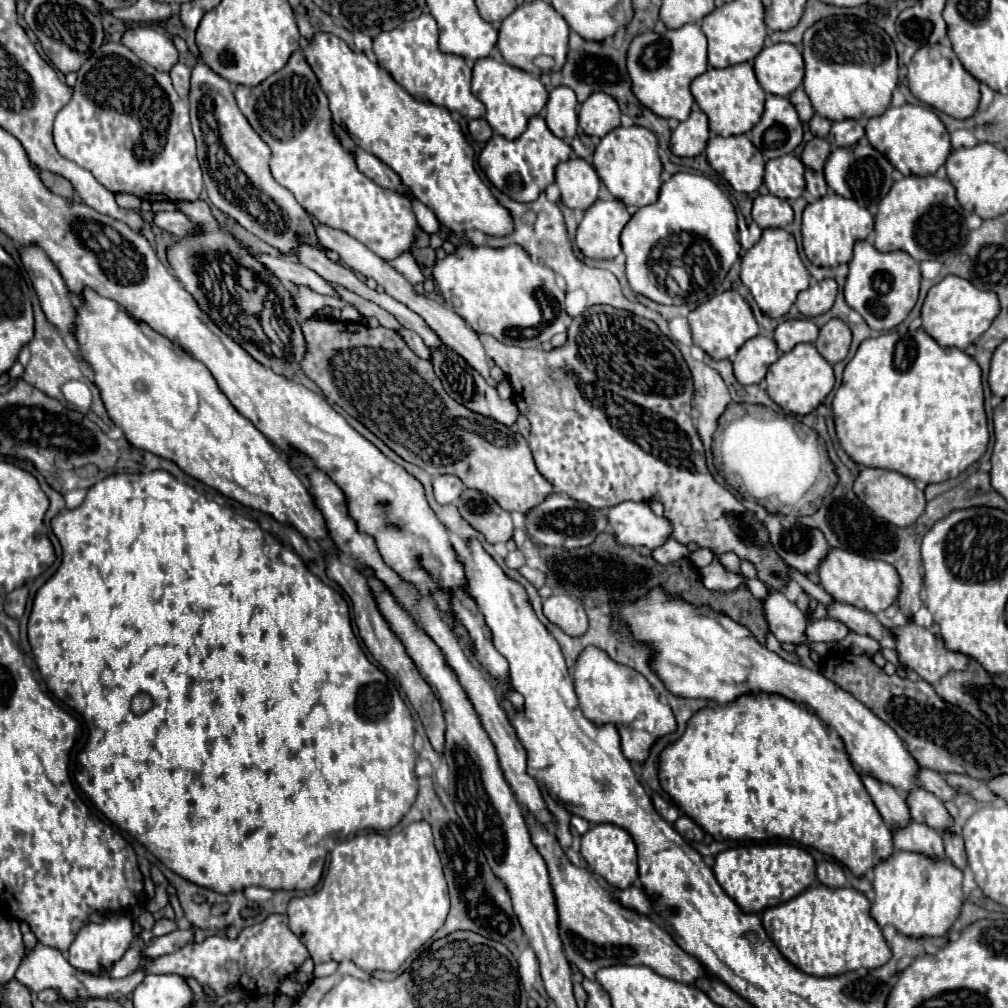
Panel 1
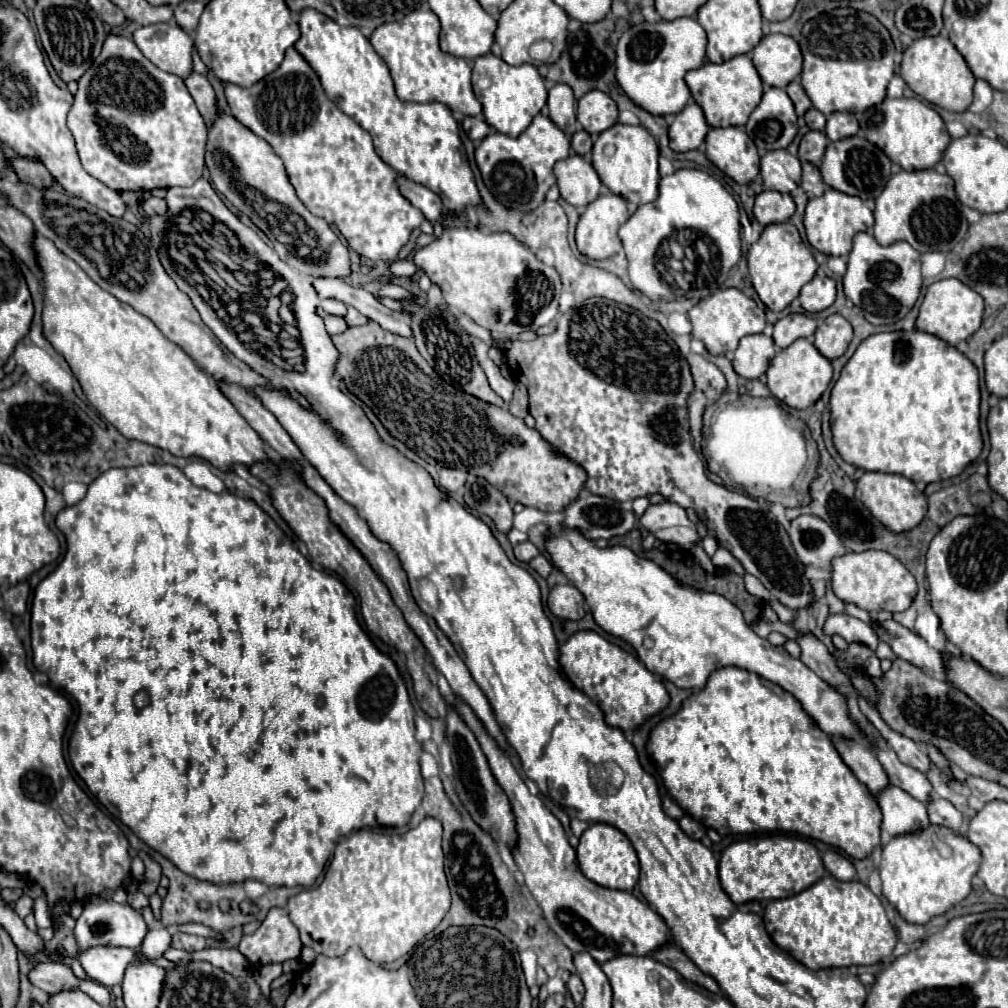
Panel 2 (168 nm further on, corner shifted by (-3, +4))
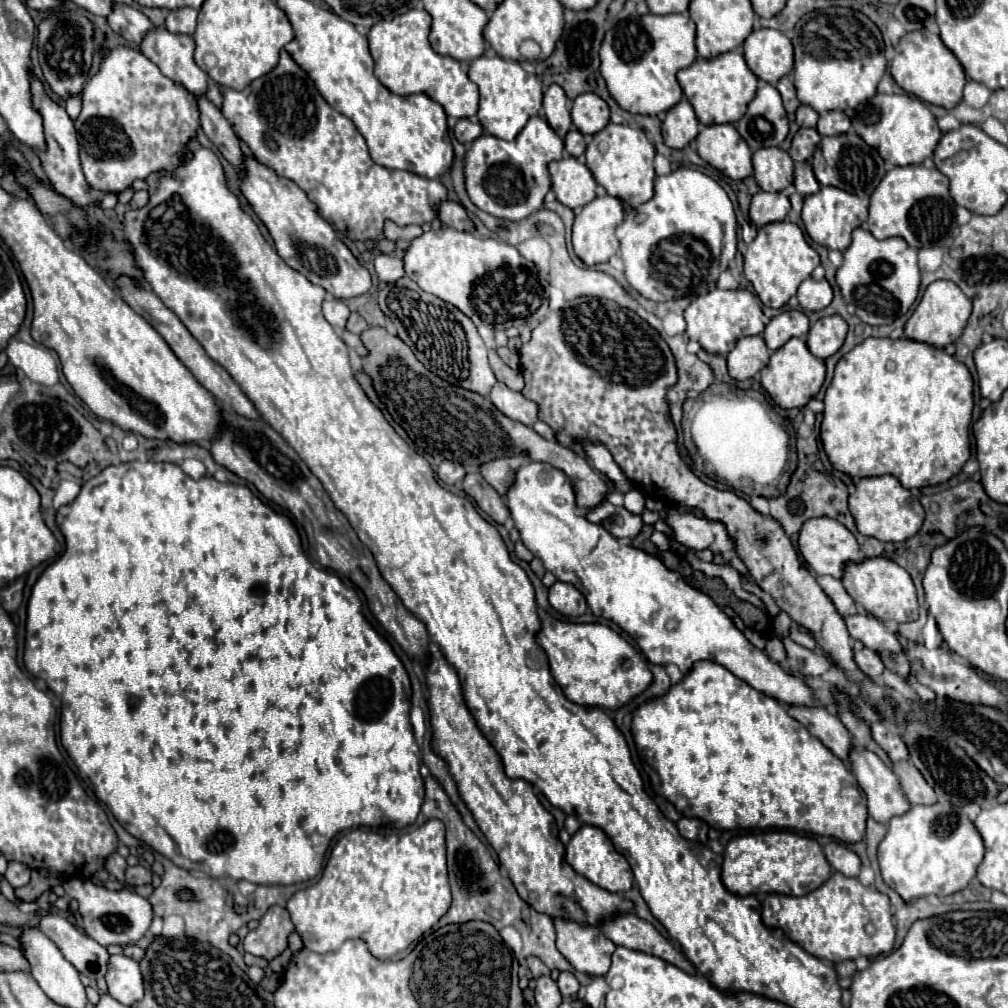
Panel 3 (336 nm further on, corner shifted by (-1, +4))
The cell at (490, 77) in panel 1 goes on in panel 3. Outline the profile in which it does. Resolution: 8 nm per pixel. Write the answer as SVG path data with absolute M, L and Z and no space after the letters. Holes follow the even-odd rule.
M487 50L471 62L469 78L479 86L477 118L481 120L481 126L485 128L485 132L497 138L513 140L523 130L527 120L535 116L541 108L541 96L543 96L541 80L535 74L525 72L519 62L513 62L513 60L507 62L499 58L498 54Z

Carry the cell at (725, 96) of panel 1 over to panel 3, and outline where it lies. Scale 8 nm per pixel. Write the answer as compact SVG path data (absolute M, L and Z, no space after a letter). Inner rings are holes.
M741 50L725 52L713 60L697 58L691 66L679 70L677 80L701 124L735 124L757 92L757 76L745 64Z

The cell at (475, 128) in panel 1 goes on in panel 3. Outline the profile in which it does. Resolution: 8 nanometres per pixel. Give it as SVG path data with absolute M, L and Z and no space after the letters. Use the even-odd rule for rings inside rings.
M461 118L461 120L455 124L453 132L455 132L455 138L457 138L459 142L467 144L467 142L477 140L477 138L483 134L483 128L481 128L481 124L479 124L475 118L473 118L473 120Z

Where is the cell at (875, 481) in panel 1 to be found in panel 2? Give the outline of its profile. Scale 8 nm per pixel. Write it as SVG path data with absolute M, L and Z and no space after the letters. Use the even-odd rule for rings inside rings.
M865 472L859 480L857 480L857 492L859 492L859 500L865 504L865 508L871 512L871 516L875 516L875 520L879 520L887 530L901 534L901 532L909 532L911 528L915 528L923 516L927 514L927 500L925 494L921 494L917 490L917 486L907 480L901 474L883 474L883 472Z

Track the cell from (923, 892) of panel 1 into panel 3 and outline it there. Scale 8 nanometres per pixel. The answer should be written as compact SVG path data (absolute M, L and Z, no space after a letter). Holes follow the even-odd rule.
M941 802L933 806L913 806L903 816L895 816L889 822L887 834L877 852L885 884L907 904L931 894L949 896L965 890L975 876L983 854L983 840L973 822L955 806Z

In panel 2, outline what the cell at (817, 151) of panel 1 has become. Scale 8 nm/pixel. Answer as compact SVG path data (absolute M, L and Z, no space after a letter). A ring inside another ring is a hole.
M809 130L799 144L799 160L807 160L811 164L821 164L827 148L827 136L819 130Z

